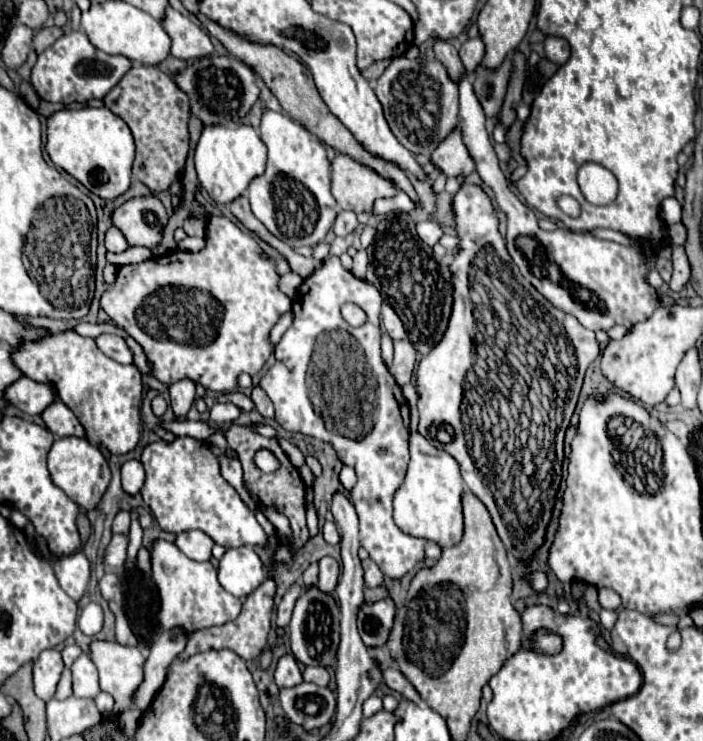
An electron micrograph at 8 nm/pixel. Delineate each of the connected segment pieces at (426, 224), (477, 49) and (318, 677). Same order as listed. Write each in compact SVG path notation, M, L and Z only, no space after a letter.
M419 221L417 223L417 235L419 235L419 239L423 243L427 243L427 245L433 247L441 239L443 231L441 231L441 227L435 221Z
M473 37L473 39L463 43L463 47L461 47L461 63L463 63L467 75L475 73L477 65L483 61L483 55L485 55L485 47L483 47L483 41L479 37Z
M305 667L303 669L303 679L311 681L315 685L327 685L329 683L329 673L325 667Z

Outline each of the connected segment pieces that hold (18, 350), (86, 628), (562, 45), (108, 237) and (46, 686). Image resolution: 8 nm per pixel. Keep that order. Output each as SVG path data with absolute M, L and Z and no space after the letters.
M75 331L51 333L41 339L29 339L19 343L13 349L13 365L29 379L53 385L57 391L57 399L63 401L75 413L75 417L85 429L85 439L95 447L105 447L111 455L127 455L137 447L141 435L139 407L143 399L143 387L141 387L141 373L137 371L135 365L121 365L113 361L111 357L99 351L93 339L81 337Z
M91 603L89 607L91 607L91 611L85 613L85 609L83 609L83 613L81 613L81 617L79 617L79 629L81 629L85 635L93 637L93 635L99 633L99 629L101 629L101 625L103 625L103 613L101 613L101 607L95 605L95 603Z
M547 37L545 41L545 57L555 65L565 65L569 59L569 43L559 37Z
M109 227L107 233L105 233L105 247L107 251L113 251L113 253L121 253L129 247L127 239L123 237L123 233L117 229L117 227Z
M47 649L33 661L33 681L37 697L49 701L55 695L61 671L63 671L63 659L57 649Z

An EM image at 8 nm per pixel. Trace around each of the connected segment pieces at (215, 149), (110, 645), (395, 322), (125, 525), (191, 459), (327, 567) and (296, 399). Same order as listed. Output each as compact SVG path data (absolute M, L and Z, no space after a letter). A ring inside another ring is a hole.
M249 125L239 127L205 127L195 149L195 169L199 185L209 193L215 203L227 205L247 193L249 183L265 171L267 151L259 133Z
M95 639L89 643L89 659L99 671L101 689L115 697L115 711L127 711L135 687L143 681L143 653L117 641Z
M389 303L381 305L381 317L383 317L383 327L387 329L389 337L395 339L407 339L407 331L401 323L401 319L397 317L397 313L393 311L393 307L389 307Z
M119 511L117 515L115 515L115 521L113 521L113 533L129 533L129 525L131 525L131 521L129 521L129 511Z
M177 437L173 443L151 443L145 447L141 463L147 475L141 487L141 497L151 507L161 529L171 533L201 529L225 549L241 545L267 545L265 531L239 493L221 477L219 463L205 441Z
M323 557L319 561L319 591L325 591L325 593L331 593L337 585L337 579L339 579L339 563L331 557Z
M337 255L327 257L321 269L315 269L315 273L301 283L301 289L293 299L293 325L277 343L277 361L261 377L259 387L271 399L275 407L275 421L283 429L329 441L339 459L355 469L357 485L351 489L351 501L361 521L361 547L367 549L369 559L373 559L387 577L401 579L417 565L417 561L425 557L425 541L405 535L393 521L393 493L401 487L409 463L409 405L381 359L379 305L381 295L371 283L357 279L351 271L347 271ZM343 303L357 303L365 313L369 313L369 321L361 327L345 323L341 317Z

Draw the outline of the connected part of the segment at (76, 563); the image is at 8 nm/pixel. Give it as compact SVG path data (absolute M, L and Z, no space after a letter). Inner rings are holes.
M81 551L61 557L55 563L55 575L57 575L61 589L71 599L79 601L87 589L87 583L89 583L89 561Z

